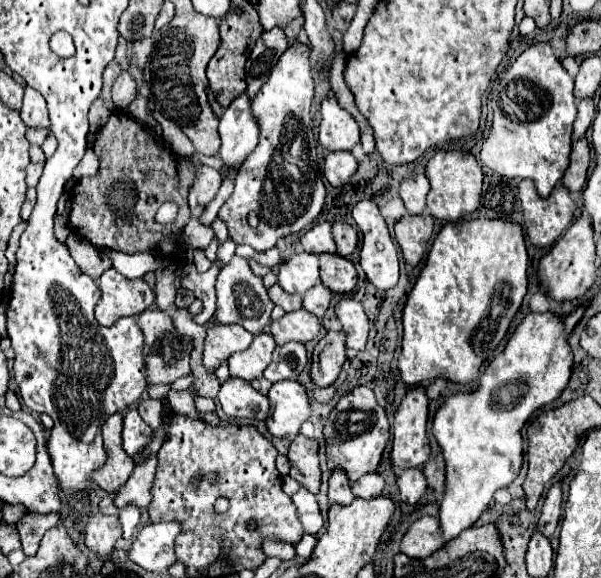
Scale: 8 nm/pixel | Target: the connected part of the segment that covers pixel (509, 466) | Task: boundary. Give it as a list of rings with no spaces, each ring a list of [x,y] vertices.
[[[528,314],[516,332],[510,336],[504,352],[496,356],[486,372],[480,378],[480,386],[474,392],[468,394],[454,394],[450,396],[436,412],[432,422],[432,434],[440,444],[442,456],[446,460],[446,488],[444,498],[440,502],[438,518],[440,518],[440,530],[442,538],[452,540],[462,530],[470,528],[484,510],[488,510],[494,492],[508,486],[522,468],[522,426],[526,420],[536,412],[538,408],[550,404],[560,396],[560,392],[566,388],[570,372],[572,372],[572,350],[566,342],[566,336],[562,334],[564,322],[562,318],[554,314]]]

